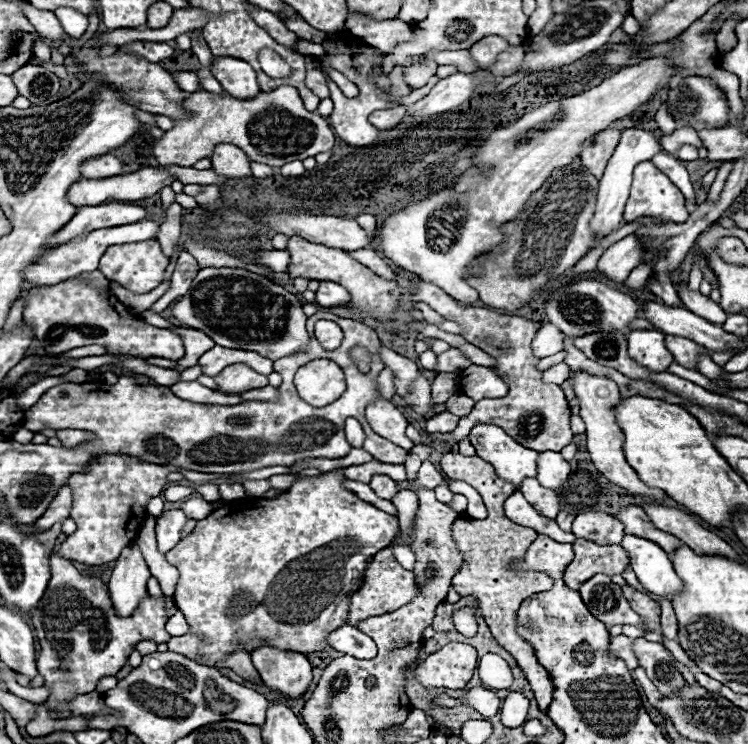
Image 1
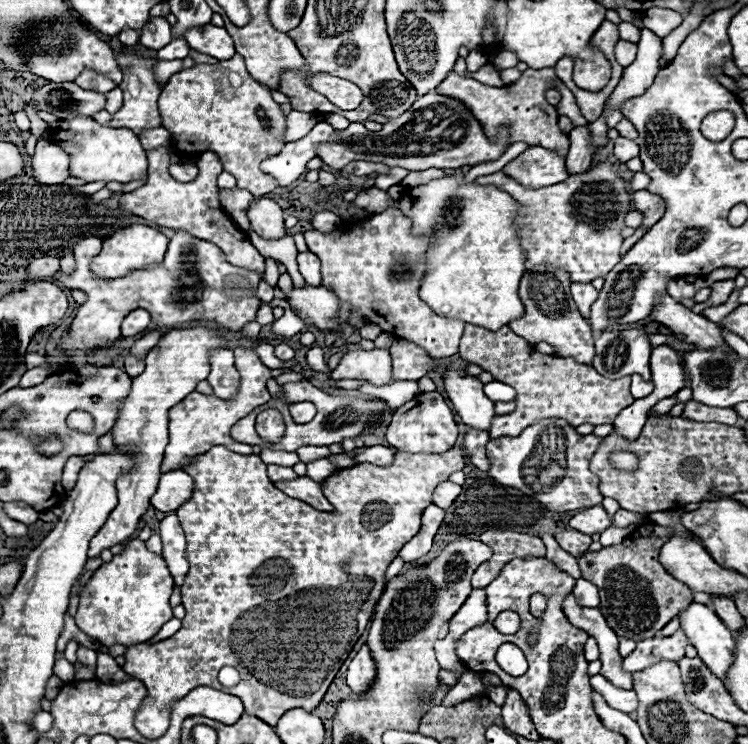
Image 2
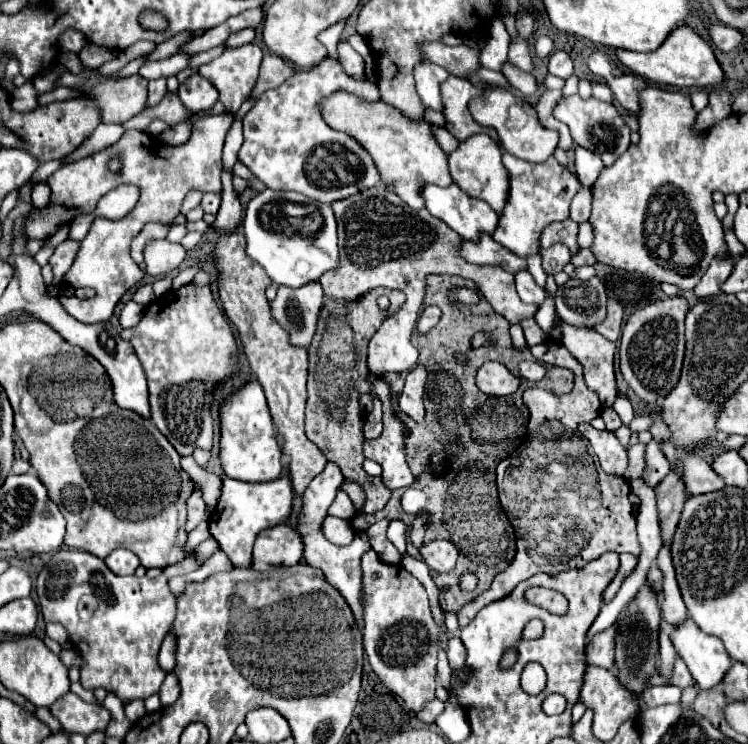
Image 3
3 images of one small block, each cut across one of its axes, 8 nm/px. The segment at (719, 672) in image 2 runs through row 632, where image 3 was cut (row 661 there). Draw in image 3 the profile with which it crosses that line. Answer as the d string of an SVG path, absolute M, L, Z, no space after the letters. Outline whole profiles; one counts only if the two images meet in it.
M692 620L680 624L670 638L702 690L712 690L724 680L732 666L732 658L726 654L722 640L702 634Z

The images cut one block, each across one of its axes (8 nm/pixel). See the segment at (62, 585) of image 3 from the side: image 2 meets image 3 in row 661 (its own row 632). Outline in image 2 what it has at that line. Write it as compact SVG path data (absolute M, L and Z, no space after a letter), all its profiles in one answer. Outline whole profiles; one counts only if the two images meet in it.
M130 540L122 554L102 564L86 582L76 612L76 626L102 646L132 646L150 640L172 618L170 594L174 580L160 554L150 552L142 540Z

